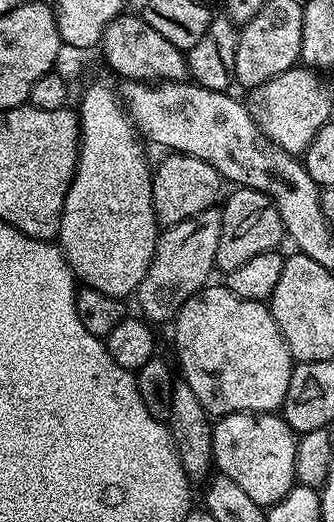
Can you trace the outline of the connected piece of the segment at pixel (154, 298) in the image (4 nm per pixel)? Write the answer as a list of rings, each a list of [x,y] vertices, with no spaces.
[[[218,207],[207,208],[185,222],[177,222],[160,231],[155,253],[149,262],[149,270],[145,270],[145,278],[141,278],[137,293],[140,308],[138,311],[148,321],[174,321],[183,303],[200,292],[210,281],[207,279],[211,272],[216,271],[217,242],[221,242],[222,221],[223,214]]]

